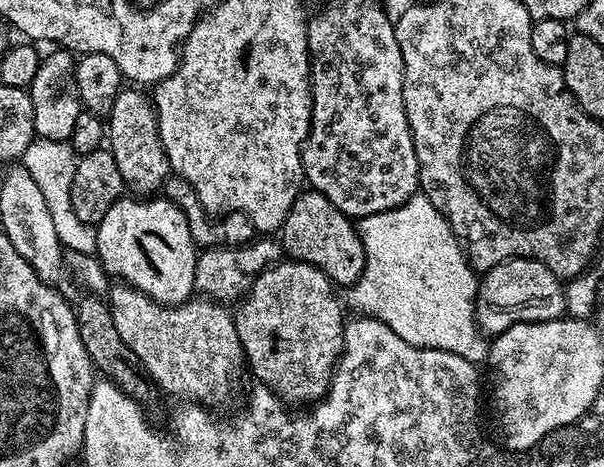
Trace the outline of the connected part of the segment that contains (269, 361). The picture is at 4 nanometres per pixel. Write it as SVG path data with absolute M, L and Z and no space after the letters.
M278 260L253 281L249 293L236 303L233 323L239 332L248 373L250 370L260 385L272 390L286 404L316 404L329 391L333 370L341 358L347 321L346 315L341 315L336 292L334 283L319 268L306 262Z

